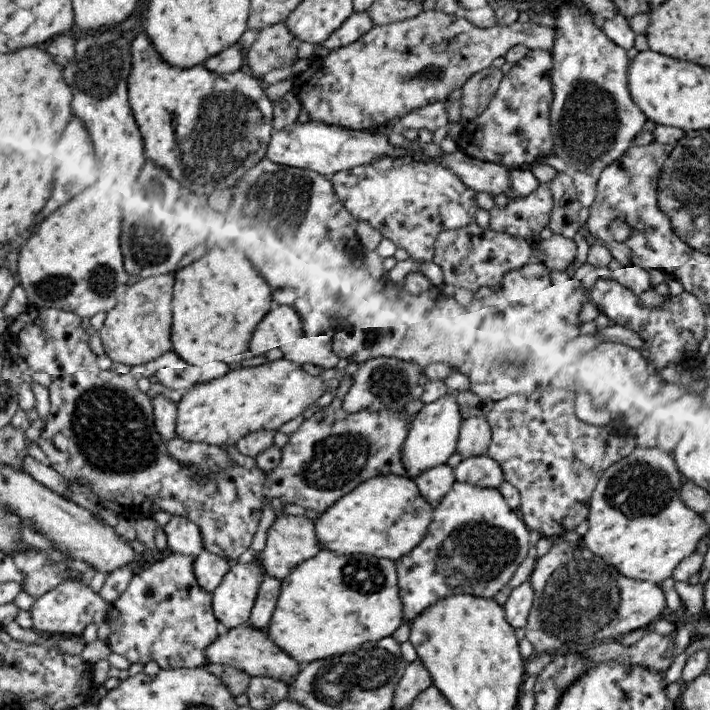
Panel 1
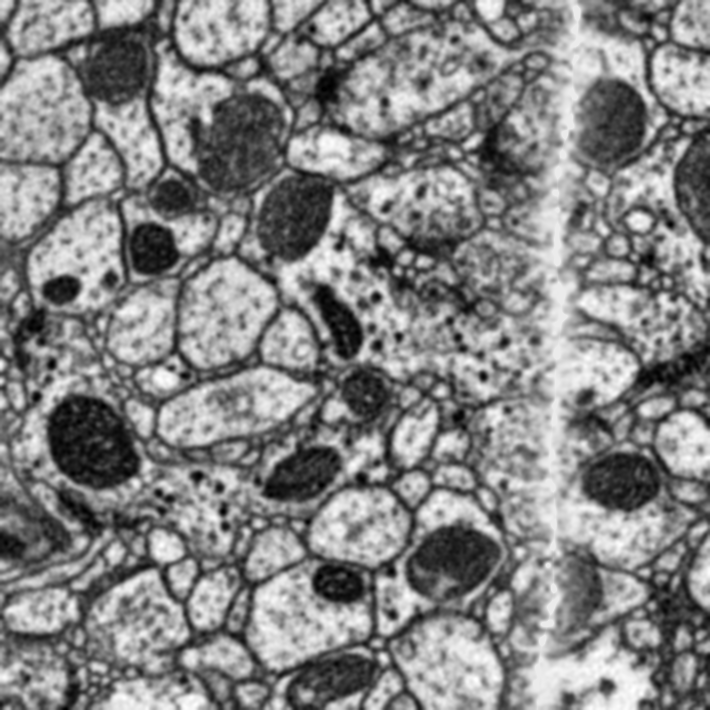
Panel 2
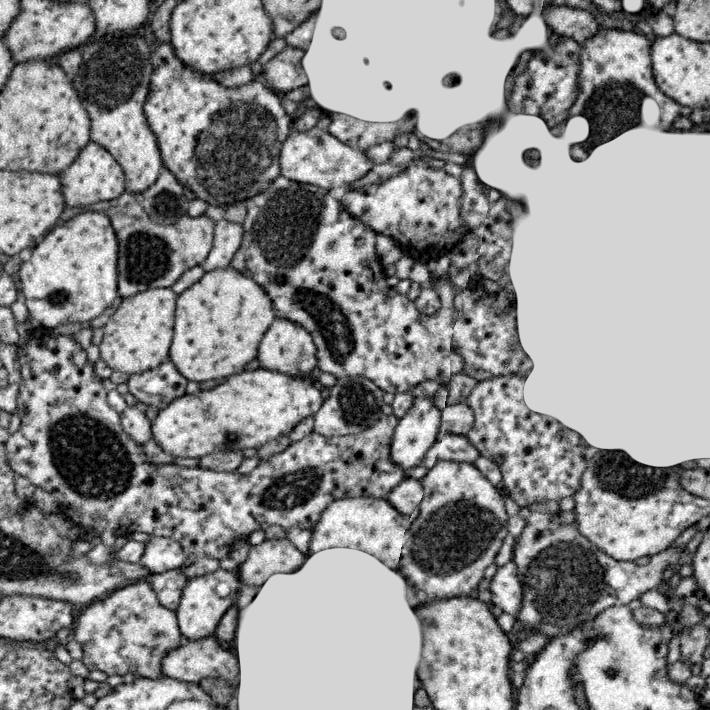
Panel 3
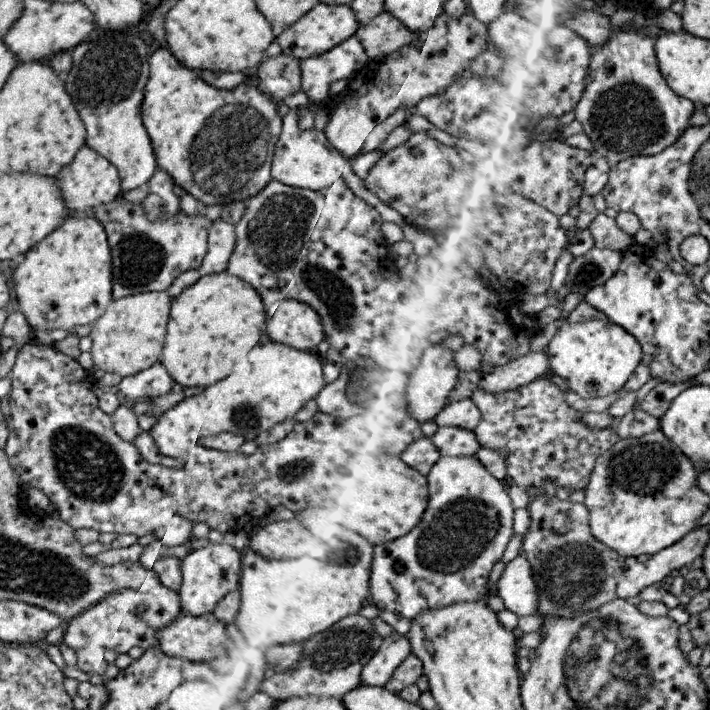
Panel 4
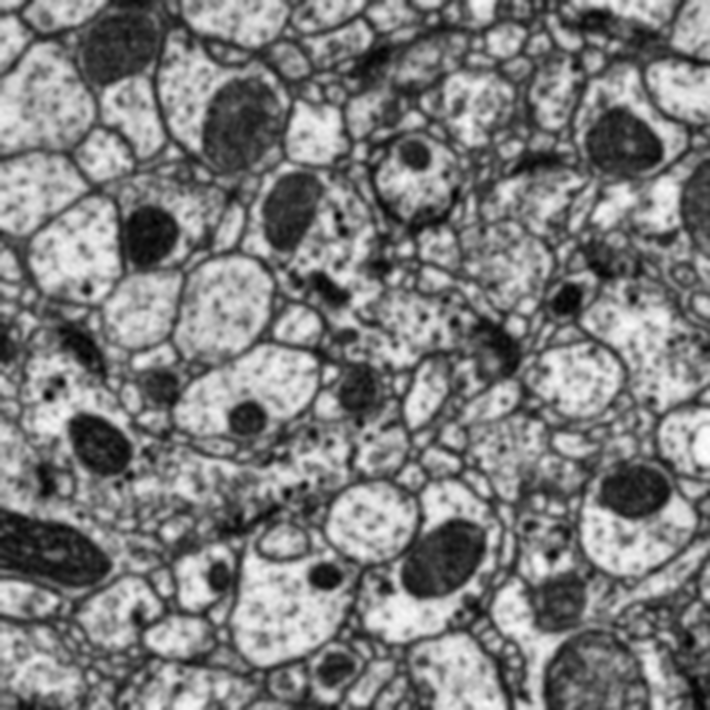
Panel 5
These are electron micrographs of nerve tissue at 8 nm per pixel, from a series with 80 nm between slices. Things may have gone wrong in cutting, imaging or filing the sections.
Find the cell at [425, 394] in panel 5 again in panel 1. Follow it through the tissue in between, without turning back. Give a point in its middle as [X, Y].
[436, 435]

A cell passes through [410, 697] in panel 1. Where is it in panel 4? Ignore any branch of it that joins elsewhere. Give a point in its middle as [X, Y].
[395, 650]

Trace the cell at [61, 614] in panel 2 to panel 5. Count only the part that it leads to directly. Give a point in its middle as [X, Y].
[16, 599]

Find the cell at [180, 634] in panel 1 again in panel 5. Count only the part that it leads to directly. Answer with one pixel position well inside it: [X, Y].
[113, 621]

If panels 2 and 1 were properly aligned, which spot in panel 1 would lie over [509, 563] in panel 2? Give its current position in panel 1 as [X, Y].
[529, 555]

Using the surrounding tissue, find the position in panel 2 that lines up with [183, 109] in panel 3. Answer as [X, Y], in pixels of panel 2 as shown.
[188, 99]

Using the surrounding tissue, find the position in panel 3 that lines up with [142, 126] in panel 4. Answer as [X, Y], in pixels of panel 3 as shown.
[148, 122]

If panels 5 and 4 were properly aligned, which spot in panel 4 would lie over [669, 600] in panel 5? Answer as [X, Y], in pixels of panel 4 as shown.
[680, 578]

